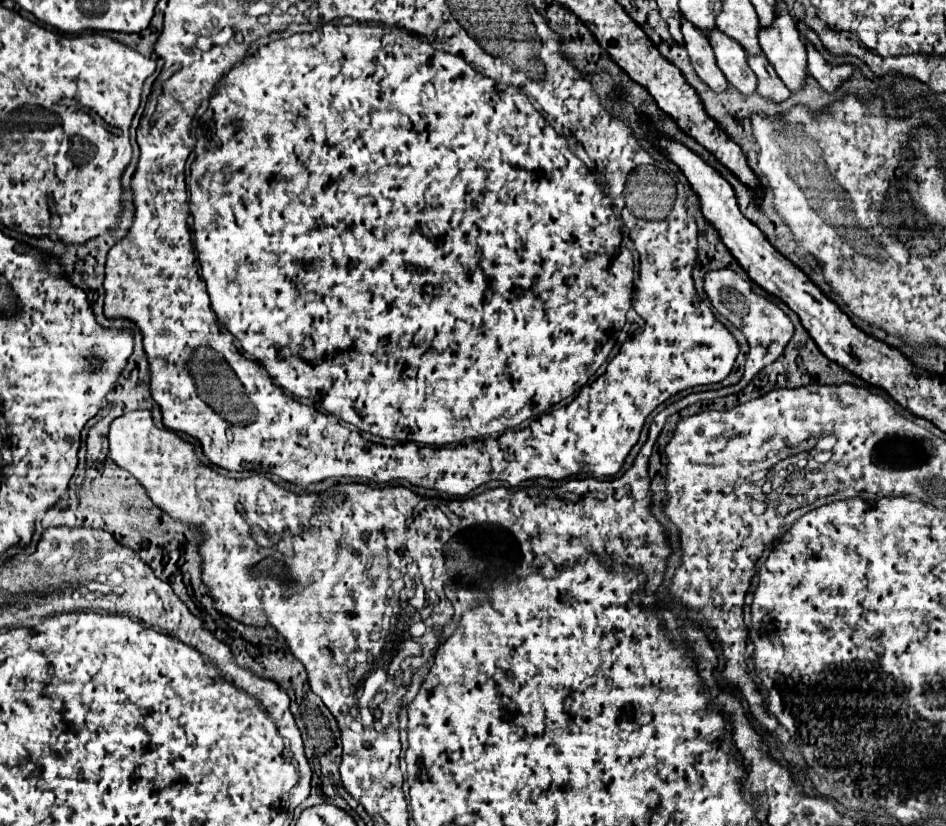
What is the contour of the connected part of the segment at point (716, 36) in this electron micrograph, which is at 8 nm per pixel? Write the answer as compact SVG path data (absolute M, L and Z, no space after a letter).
M718 28L710 30L708 40L710 40L710 46L714 50L718 68L722 70L726 80L732 86L736 86L742 94L756 92L756 76L746 64L744 48L736 40L732 40L724 32L720 32Z

